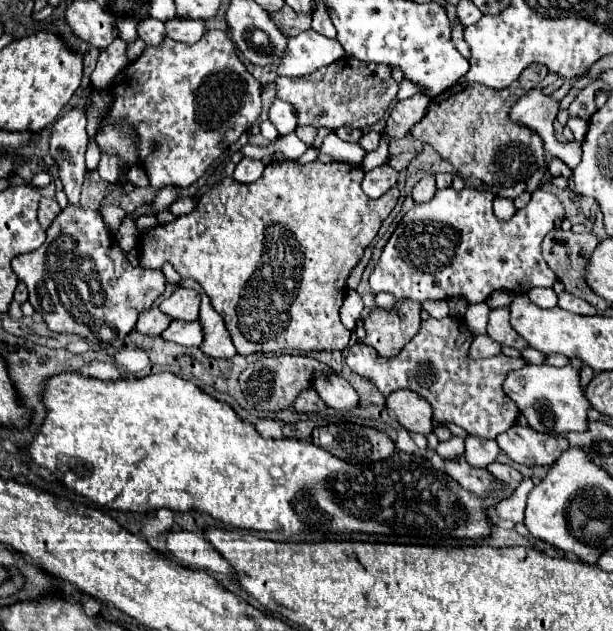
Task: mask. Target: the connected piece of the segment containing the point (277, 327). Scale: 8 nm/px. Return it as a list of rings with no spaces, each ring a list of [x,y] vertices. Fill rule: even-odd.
[[[274,160],[252,184],[240,184],[226,176],[202,194],[190,214],[178,216],[170,224],[158,224],[146,230],[146,236],[140,234],[142,266],[162,268],[164,262],[170,262],[182,278],[194,278],[210,298],[212,308],[224,318],[242,356],[280,350],[344,350],[350,330],[340,322],[338,310],[346,296],[346,280],[400,200],[396,185],[378,199],[368,198],[360,188],[362,178],[362,166],[336,160],[328,164]]]

